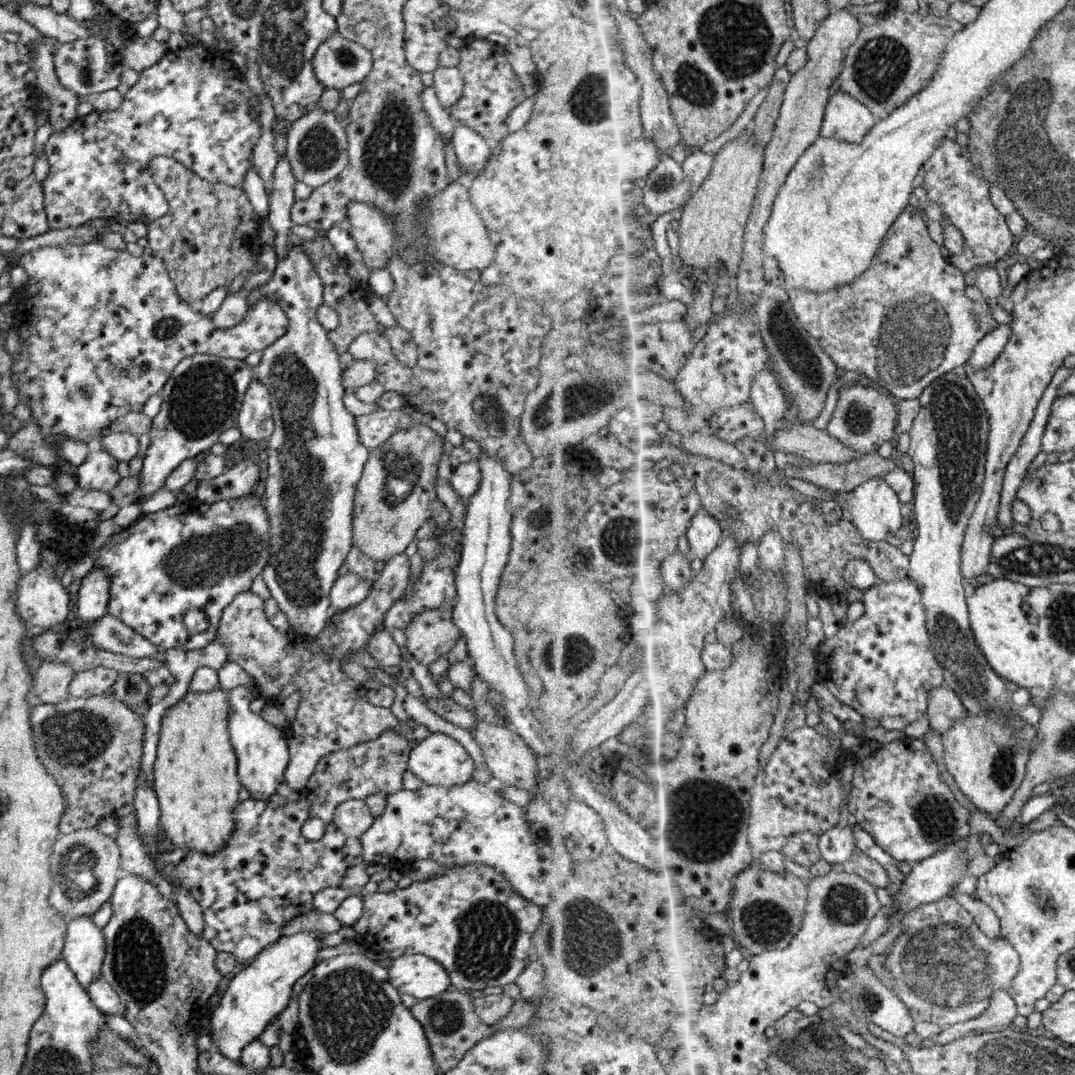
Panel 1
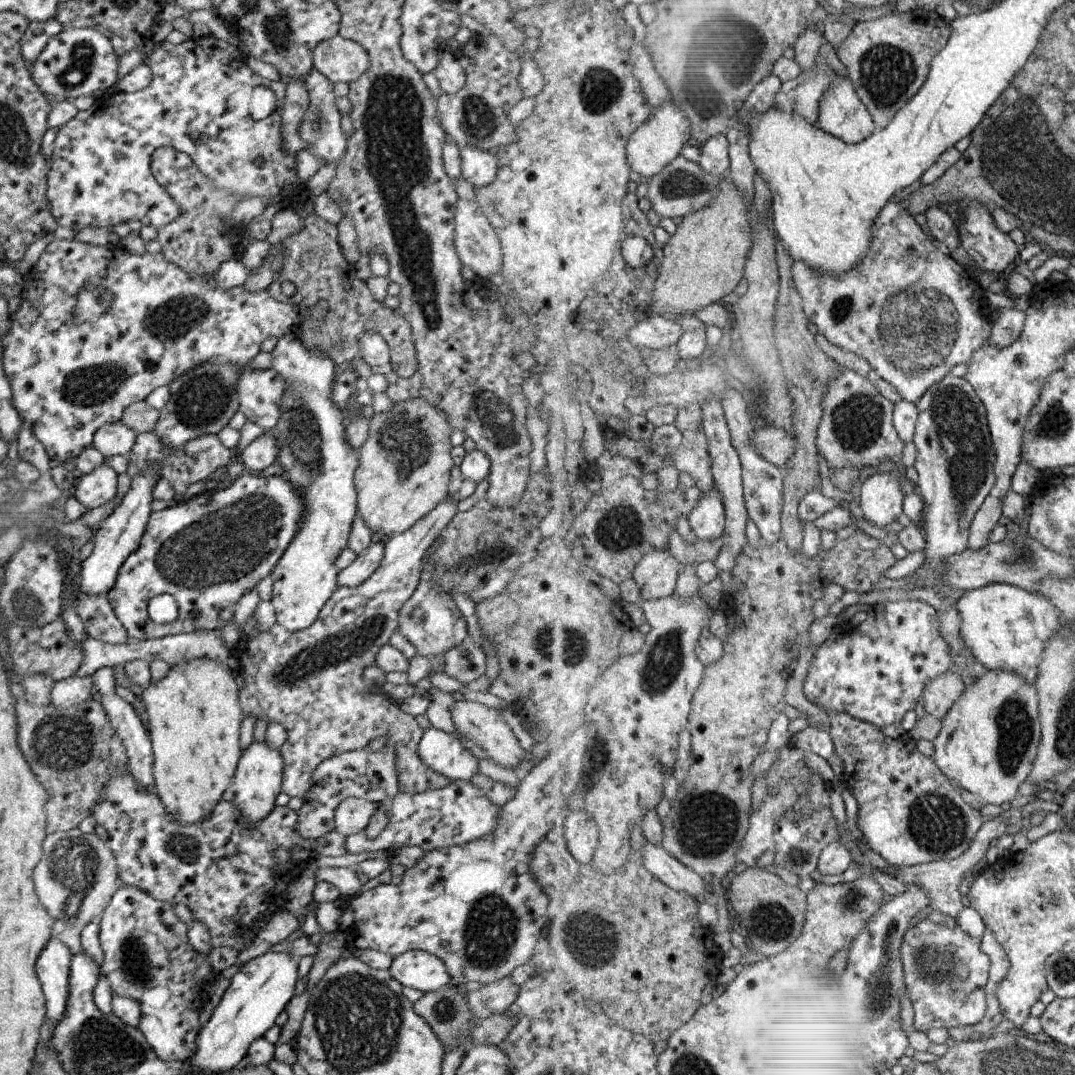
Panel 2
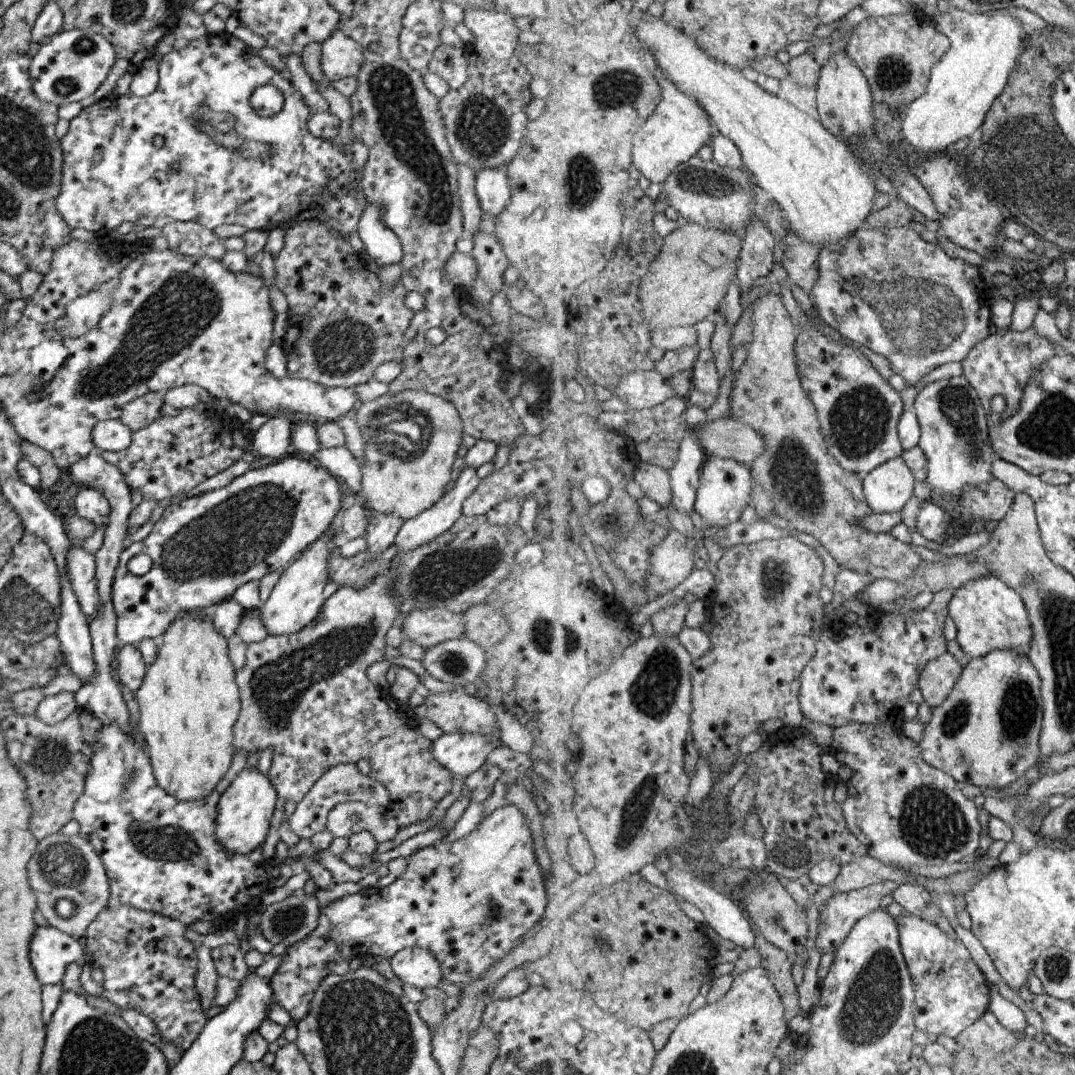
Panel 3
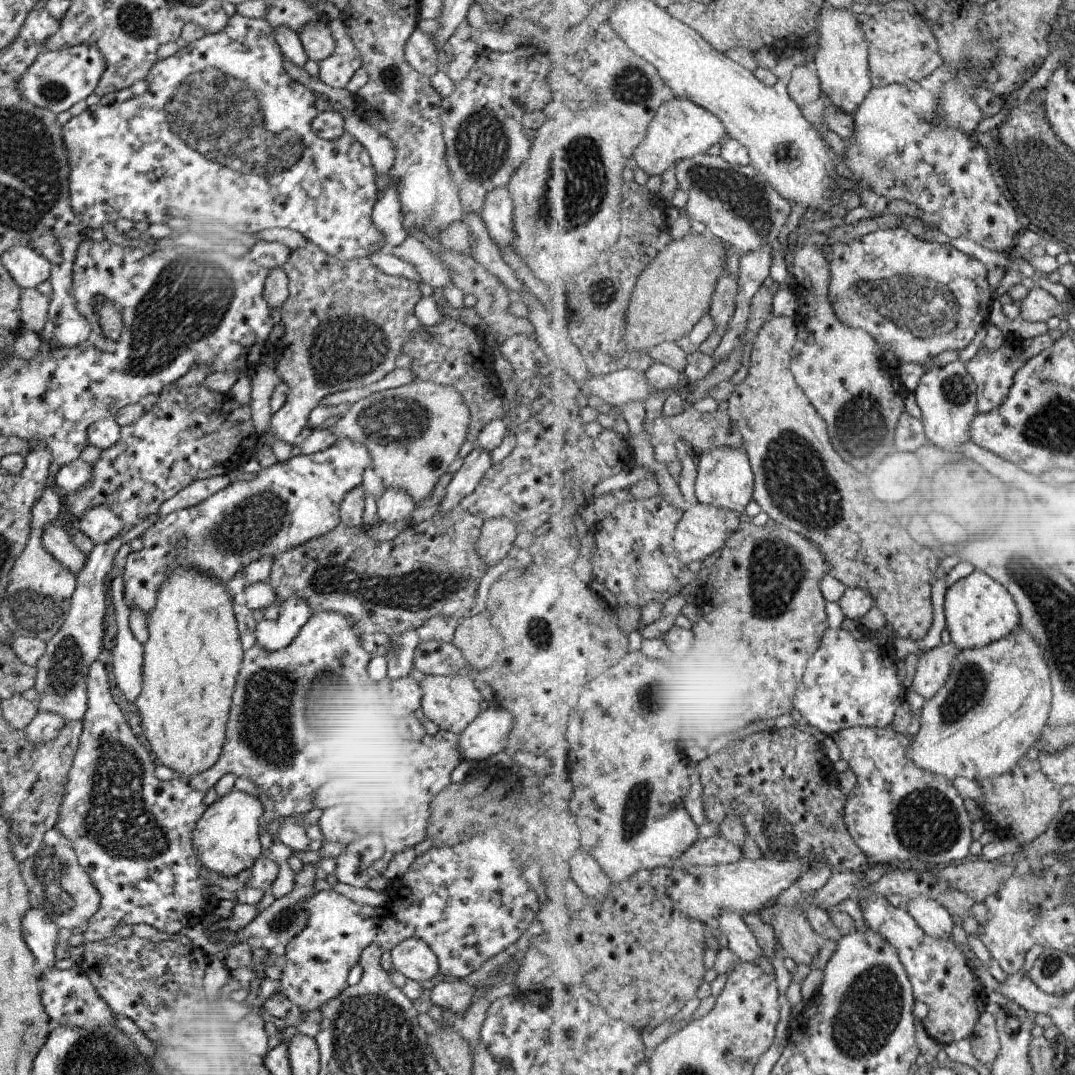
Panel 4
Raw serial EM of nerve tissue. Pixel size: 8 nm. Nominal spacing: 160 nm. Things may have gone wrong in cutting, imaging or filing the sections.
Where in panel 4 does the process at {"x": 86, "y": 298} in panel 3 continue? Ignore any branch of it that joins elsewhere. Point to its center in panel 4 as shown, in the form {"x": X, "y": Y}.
{"x": 10, "y": 176}

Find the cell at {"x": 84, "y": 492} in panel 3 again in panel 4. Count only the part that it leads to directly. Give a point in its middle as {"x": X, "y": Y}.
{"x": 100, "y": 524}

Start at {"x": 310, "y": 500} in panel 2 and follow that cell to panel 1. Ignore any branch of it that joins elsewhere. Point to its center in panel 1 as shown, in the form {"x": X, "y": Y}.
{"x": 313, "y": 457}

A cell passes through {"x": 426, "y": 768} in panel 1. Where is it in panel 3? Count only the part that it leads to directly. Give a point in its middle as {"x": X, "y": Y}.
{"x": 461, "y": 754}

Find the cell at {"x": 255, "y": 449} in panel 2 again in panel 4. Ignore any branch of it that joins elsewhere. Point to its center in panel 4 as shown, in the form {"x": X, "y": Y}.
{"x": 344, "y": 322}

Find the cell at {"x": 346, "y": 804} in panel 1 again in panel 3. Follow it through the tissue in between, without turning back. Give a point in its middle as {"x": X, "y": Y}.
{"x": 344, "y": 821}

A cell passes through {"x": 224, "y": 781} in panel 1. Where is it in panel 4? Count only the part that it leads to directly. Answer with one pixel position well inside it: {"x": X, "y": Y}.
{"x": 190, "y": 663}

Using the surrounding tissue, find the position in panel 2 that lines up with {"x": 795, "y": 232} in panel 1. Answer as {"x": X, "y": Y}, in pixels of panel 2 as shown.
{"x": 795, "y": 236}

